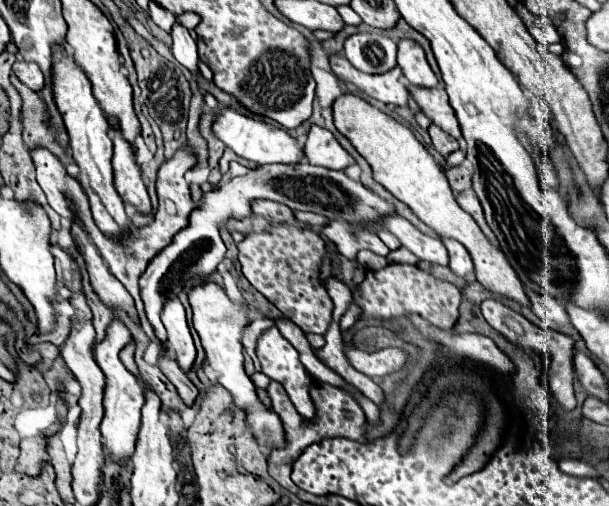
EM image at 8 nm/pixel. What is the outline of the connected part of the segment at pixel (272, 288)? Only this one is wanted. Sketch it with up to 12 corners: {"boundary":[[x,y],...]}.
{"boundary":[[302,225],[238,243],[242,275],[304,333],[324,335],[326,243]]}

